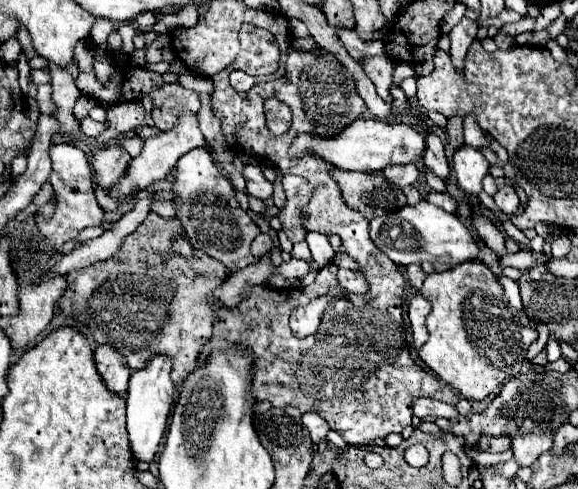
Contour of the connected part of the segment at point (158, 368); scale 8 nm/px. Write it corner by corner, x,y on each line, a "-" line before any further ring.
153,357
151,363
143,371
137,371
129,379
129,391
127,391
127,435
129,435
129,447
137,461
151,463
159,441
163,437
169,409
173,403
175,385
169,377
171,373
171,361
167,357

